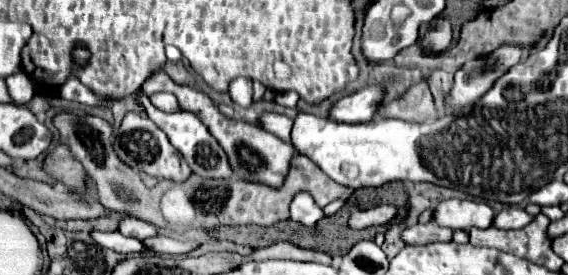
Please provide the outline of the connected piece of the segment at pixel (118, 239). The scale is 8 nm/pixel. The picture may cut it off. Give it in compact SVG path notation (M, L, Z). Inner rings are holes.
M93 231L93 239L107 247L107 249L113 249L117 253L151 253L149 247L145 247L145 243L137 241L137 239L129 239L117 231L113 233L99 233L99 231Z

